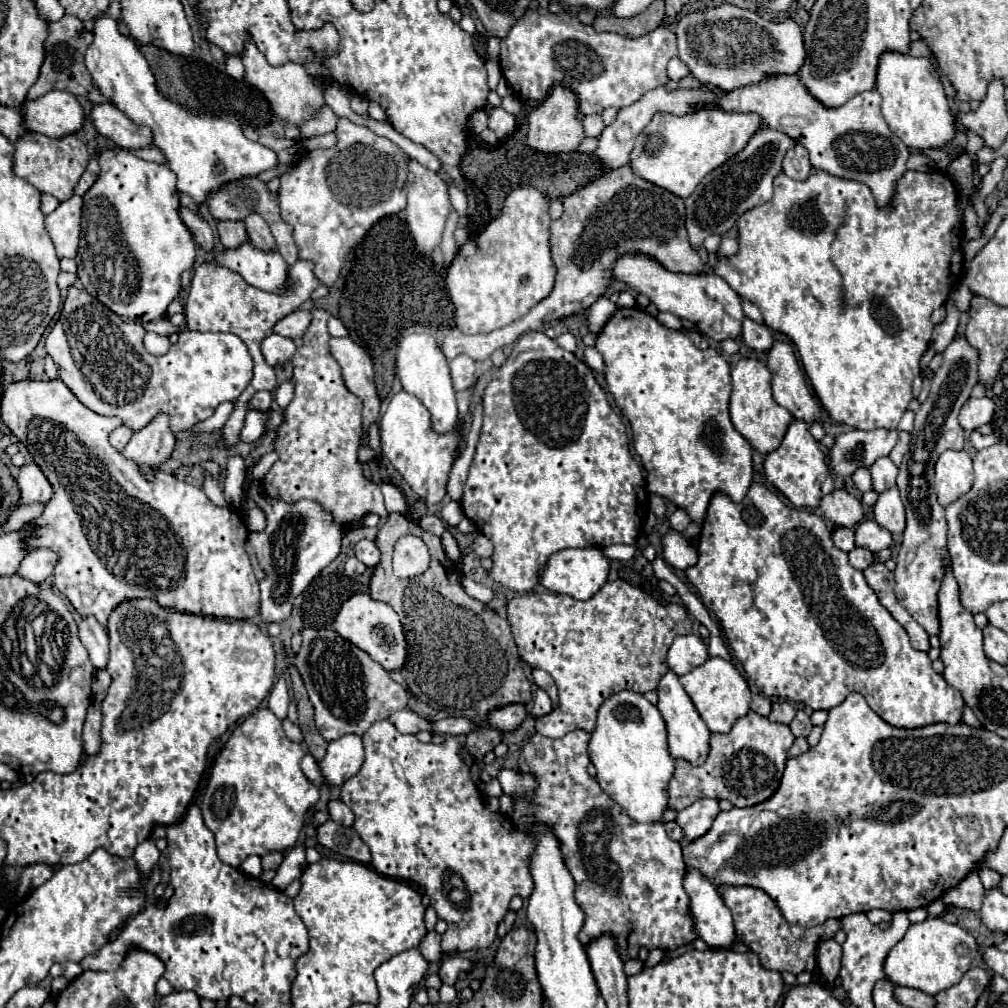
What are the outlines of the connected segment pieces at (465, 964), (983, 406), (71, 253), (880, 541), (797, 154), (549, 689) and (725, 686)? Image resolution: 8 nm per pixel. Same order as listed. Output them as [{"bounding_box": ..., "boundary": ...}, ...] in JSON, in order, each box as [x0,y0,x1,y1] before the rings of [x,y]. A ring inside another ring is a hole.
[{"bounding_box":[438,955,476,985],"boundary":[[[446,955],[446,957],[442,957],[438,975],[440,975],[440,979],[442,979],[444,983],[454,985],[458,973],[460,973],[460,971],[472,971],[474,965],[476,965],[476,963],[474,963],[472,959],[466,959],[466,957],[460,957],[460,955]]]},{"bounding_box":[958,397,995,431],"boundary":[[[982,397],[982,399],[968,399],[964,403],[964,407],[960,409],[960,415],[958,415],[958,421],[960,425],[966,429],[966,431],[972,431],[972,429],[978,429],[986,423],[990,423],[994,415],[995,404],[992,399],[988,397]]]},{"bounding_box":[46,195,82,257],"boundary":[[[72,195],[46,217],[46,231],[58,257],[76,257],[80,243],[80,215],[82,197]]]},{"bounding_box":[856,519,892,553],"boundary":[[[864,519],[860,525],[856,525],[856,545],[864,547],[872,553],[878,553],[892,545],[892,533],[888,533],[884,527],[876,525],[876,521]]]},{"bounding_box":[784,143,812,181],"boundary":[[[798,143],[784,157],[784,173],[796,181],[804,181],[804,179],[808,179],[810,171],[812,171],[812,165],[808,159],[808,151],[804,149],[804,145]]]},{"bounding_box":[532,669,558,709],"boundary":[[[534,669],[532,677],[534,677],[536,685],[542,687],[542,689],[550,695],[550,699],[552,699],[552,709],[556,709],[556,707],[558,707],[558,691],[556,691],[556,683],[554,683],[552,675],[546,673],[546,671],[542,671],[542,669]]]},{"bounding_box":[680,657,752,733],"boundary":[[[710,657],[704,665],[692,669],[690,673],[680,677],[682,687],[690,695],[694,707],[698,709],[700,717],[708,725],[712,733],[728,733],[736,719],[748,715],[752,693],[746,679],[740,675],[740,671],[726,659]]]}]

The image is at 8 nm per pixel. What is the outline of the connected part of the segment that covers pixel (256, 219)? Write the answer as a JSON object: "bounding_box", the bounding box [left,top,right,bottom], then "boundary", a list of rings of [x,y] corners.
{"bounding_box":[244,213,276,251],"boundary":[[[258,213],[248,215],[244,223],[246,223],[246,231],[248,231],[248,237],[250,237],[250,243],[254,247],[258,247],[260,251],[276,251],[274,235],[270,233],[268,223]]]}

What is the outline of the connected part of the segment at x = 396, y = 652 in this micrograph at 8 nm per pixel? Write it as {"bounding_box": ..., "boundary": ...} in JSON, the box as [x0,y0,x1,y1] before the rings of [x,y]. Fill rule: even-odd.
{"bounding_box":[334,593,408,671],"boundary":[[[358,593],[356,597],[350,597],[342,605],[342,609],[334,621],[334,629],[344,639],[348,639],[352,645],[366,651],[386,671],[400,671],[408,659],[408,643],[406,643],[398,613],[388,603],[374,601],[366,593]]]}

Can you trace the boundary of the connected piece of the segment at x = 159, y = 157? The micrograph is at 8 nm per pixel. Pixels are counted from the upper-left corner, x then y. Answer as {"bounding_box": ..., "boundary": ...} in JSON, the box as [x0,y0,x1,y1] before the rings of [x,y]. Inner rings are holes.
{"bounding_box":[134,147,168,163],"boundary":[[[148,147],[148,149],[138,149],[138,151],[134,151],[136,155],[140,155],[140,157],[144,157],[146,161],[156,161],[156,163],[168,163],[166,161],[166,157],[164,157],[164,153],[158,149],[158,147]]]}

